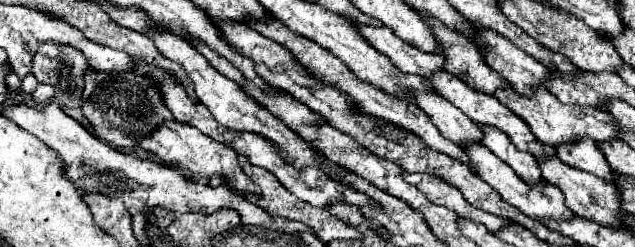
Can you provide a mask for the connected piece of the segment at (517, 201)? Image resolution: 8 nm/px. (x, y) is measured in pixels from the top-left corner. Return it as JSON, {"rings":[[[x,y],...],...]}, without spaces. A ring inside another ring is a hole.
{"rings":[[[468,145],[466,147],[466,153],[470,155],[472,159],[472,165],[474,165],[474,173],[480,175],[490,187],[494,187],[494,191],[500,193],[502,199],[506,199],[510,205],[518,207],[522,213],[526,213],[528,217],[534,217],[534,219],[540,219],[540,221],[562,221],[562,219],[572,219],[574,213],[566,207],[564,203],[564,195],[558,187],[554,185],[526,185],[514,171],[510,165],[506,165],[502,159],[494,157],[490,153],[490,149],[486,149],[484,145]]]}

